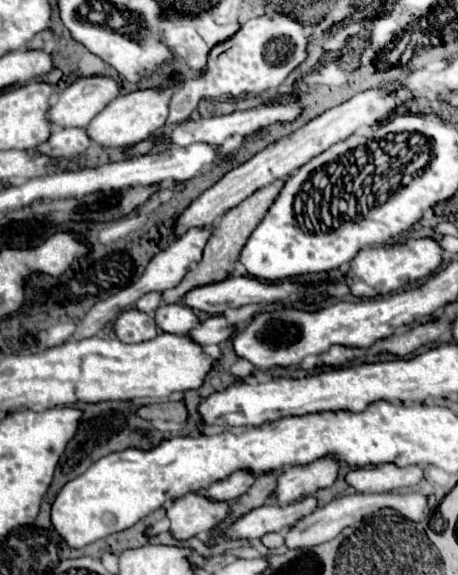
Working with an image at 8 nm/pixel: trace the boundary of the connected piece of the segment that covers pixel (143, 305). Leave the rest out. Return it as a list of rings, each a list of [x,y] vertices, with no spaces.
[[[149,292],[149,294],[145,294],[141,300],[135,302],[135,306],[137,306],[139,310],[145,310],[145,312],[157,310],[159,304],[161,304],[161,292]]]

